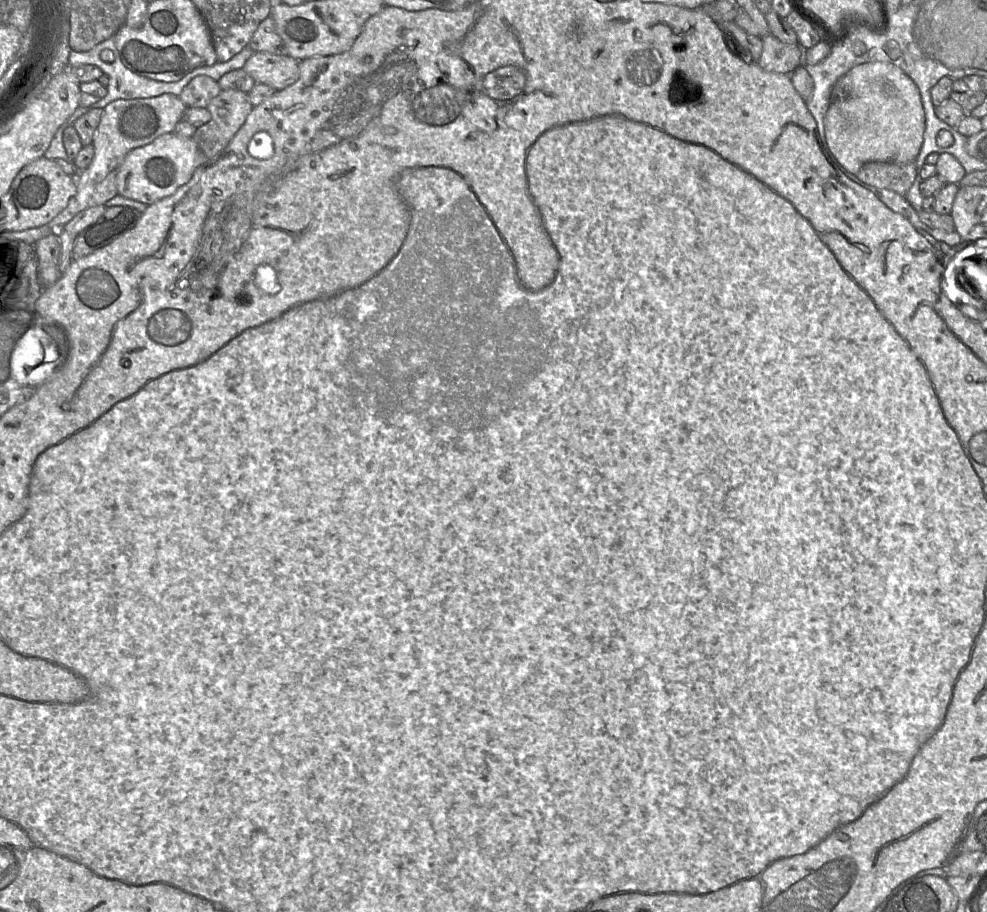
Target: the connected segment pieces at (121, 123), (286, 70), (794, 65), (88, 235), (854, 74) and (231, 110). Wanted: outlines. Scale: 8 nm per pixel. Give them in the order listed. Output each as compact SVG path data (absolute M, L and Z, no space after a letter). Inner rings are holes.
M172 93L149 98L116 99L110 102L103 109L102 118L94 135L92 143L95 148L94 157L88 167L77 173L77 191L69 199L67 206L48 223L52 232L63 229L63 226L80 211L96 205L105 205L109 199L116 196L118 194L116 175L126 155L135 148L148 145L162 134L174 132L177 123L183 119L186 108L179 96Z
M255 52L243 69L258 83L267 84L277 91L294 84L300 75L300 62L289 55L276 55L269 52Z
M772 34L763 36L762 42L762 55L757 63L763 70L791 74L804 65L804 50L799 44L783 43Z
M128 205L106 207L93 224L80 232L73 246L73 259L78 259L106 246L124 232L133 228L143 212Z
M892 63L857 65L832 88L824 118L824 143L840 166L871 186L906 196L918 174L915 159L924 131L925 113L919 89Z
M236 89L221 90L221 92L209 102L206 108L211 113L211 120L198 127L192 136L208 159L213 159L226 148L245 122L253 107L248 93Z

